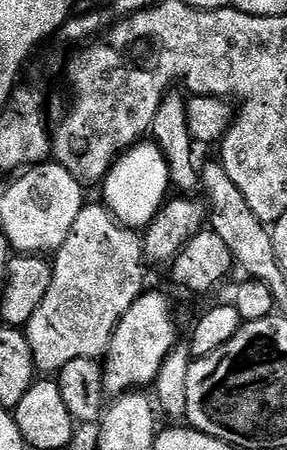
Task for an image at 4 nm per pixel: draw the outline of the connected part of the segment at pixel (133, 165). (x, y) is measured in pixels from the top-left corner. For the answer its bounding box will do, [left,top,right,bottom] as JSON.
[102,143,170,231]

